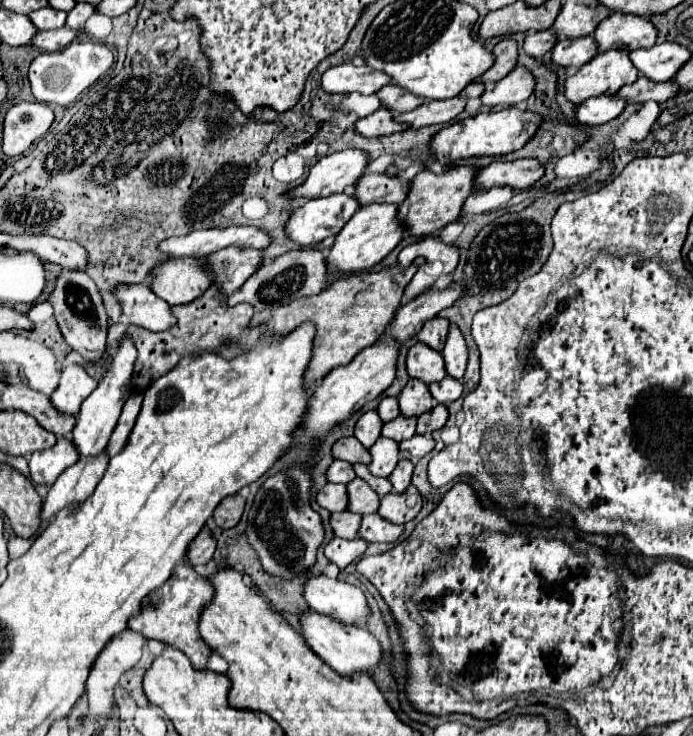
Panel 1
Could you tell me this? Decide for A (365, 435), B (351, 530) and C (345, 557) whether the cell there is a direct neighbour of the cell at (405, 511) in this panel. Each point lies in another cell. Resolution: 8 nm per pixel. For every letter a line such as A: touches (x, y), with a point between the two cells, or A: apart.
A: apart
B: apart
C: apart

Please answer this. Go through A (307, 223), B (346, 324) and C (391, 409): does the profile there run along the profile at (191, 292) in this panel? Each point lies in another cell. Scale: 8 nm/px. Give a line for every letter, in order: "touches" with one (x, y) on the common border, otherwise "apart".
A: apart
B: apart
C: apart

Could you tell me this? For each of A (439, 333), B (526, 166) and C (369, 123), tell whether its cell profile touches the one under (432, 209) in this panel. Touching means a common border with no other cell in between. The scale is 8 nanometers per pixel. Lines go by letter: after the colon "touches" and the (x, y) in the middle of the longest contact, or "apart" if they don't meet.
A: apart
B: touches (473, 179)
C: apart

